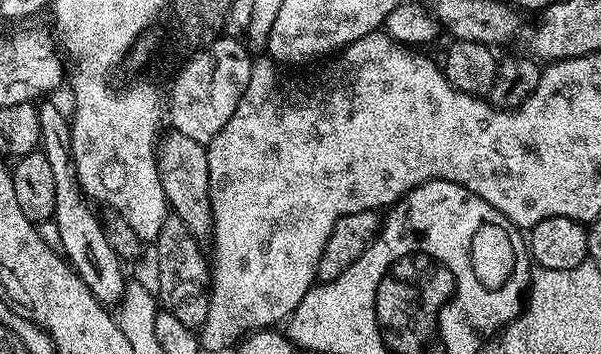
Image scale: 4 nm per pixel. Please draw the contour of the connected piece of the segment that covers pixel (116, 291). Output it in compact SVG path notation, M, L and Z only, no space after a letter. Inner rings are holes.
M45 98L37 104L39 114L39 130L41 131L40 151L45 153L47 162L51 162L51 175L55 178L55 210L51 223L57 227L59 248L69 267L83 278L87 290L95 294L95 298L106 306L113 306L120 301L125 292L127 277L121 273L123 261L117 257L115 250L107 246L107 234L102 226L98 213L93 213L94 205L90 203L77 181L77 171L70 150L70 121L52 104L52 99Z

